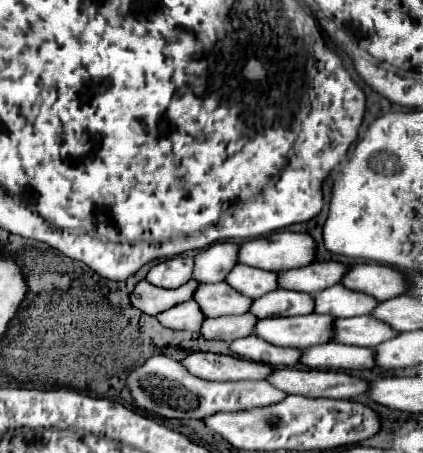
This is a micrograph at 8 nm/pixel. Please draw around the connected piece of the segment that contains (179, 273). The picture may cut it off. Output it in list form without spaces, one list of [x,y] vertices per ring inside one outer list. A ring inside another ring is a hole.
[[[178,255],[170,257],[156,267],[150,269],[146,281],[150,281],[156,287],[164,289],[174,289],[192,279],[192,269],[194,269],[194,257],[192,255]]]

